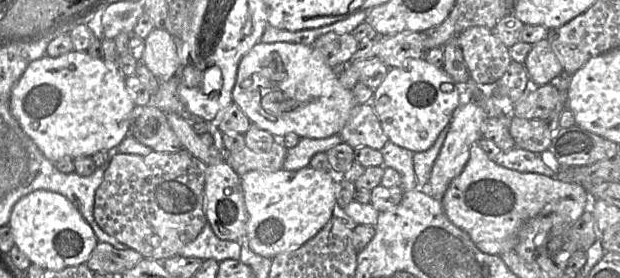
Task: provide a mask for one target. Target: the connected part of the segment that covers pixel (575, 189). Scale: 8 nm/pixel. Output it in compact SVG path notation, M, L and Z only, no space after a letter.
M474 143L468 162L450 183L441 203L449 220L467 232L479 250L501 255L514 250L519 230L530 219L556 213L575 223L590 207L591 198L577 183L504 168L490 160L478 143Z

